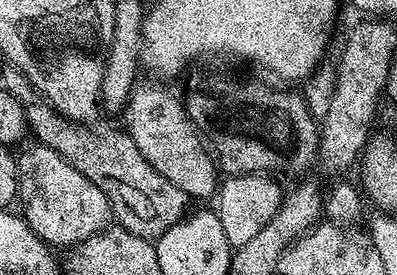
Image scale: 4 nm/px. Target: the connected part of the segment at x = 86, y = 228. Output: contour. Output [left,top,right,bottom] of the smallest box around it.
[17,144,111,246]

